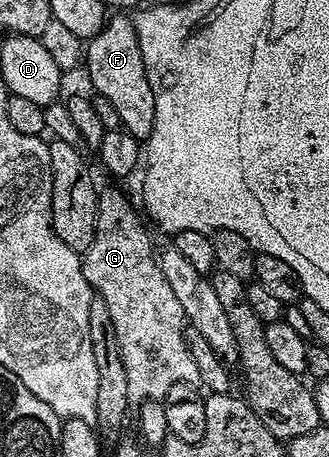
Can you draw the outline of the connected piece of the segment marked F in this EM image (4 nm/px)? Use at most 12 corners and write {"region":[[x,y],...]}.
{"region":[[130,17],[85,46],[94,93],[146,140],[157,100]]}

